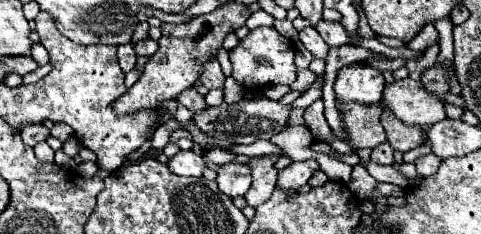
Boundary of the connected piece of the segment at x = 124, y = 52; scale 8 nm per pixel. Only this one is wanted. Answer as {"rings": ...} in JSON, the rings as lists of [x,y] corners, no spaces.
{"rings":[[[123,44],[119,46],[119,66],[123,72],[131,72],[137,64],[137,54],[135,54],[135,48],[131,44]]]}

